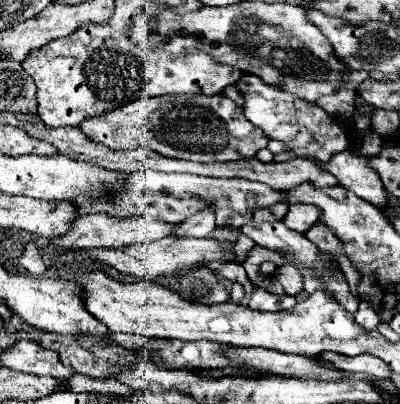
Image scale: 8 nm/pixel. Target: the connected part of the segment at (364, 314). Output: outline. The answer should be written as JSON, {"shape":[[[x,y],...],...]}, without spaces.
{"shape":[[[360,298],[360,306],[358,306],[358,312],[354,314],[354,320],[356,320],[364,330],[378,330],[378,326],[382,324],[376,308],[372,308],[372,304],[368,304],[364,298]]]}

